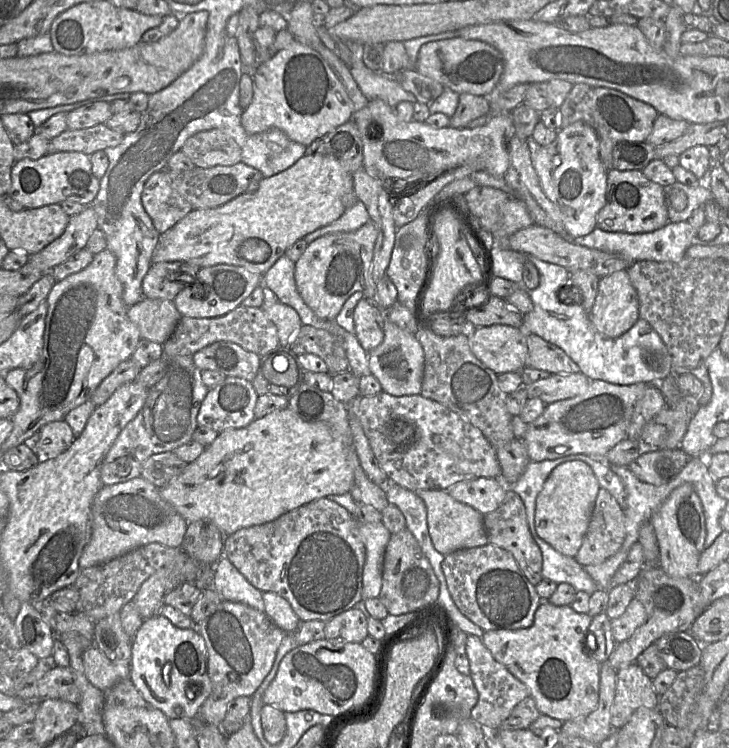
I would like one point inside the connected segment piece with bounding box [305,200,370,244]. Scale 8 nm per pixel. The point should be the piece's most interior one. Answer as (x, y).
(354, 217)

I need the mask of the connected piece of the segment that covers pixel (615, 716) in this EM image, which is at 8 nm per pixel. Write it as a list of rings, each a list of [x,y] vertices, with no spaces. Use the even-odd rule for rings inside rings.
[[[631,664],[616,673],[615,698],[611,706],[613,730],[623,727],[632,713],[640,708],[657,708],[659,696],[652,681],[637,664]]]

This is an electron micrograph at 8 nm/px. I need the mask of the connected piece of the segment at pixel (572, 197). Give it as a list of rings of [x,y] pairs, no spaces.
[[[575,122],[557,131],[556,139],[546,146],[536,146],[531,159],[540,185],[547,198],[561,214],[564,228],[570,239],[585,236],[596,228],[598,212],[606,203],[607,171],[599,155],[599,139],[596,131],[586,123]]]

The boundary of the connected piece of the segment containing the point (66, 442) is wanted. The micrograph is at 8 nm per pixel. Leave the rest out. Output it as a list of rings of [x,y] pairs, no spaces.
[[[64,421],[50,422],[39,430],[38,447],[42,458],[55,458],[72,445],[75,436],[70,425]]]

